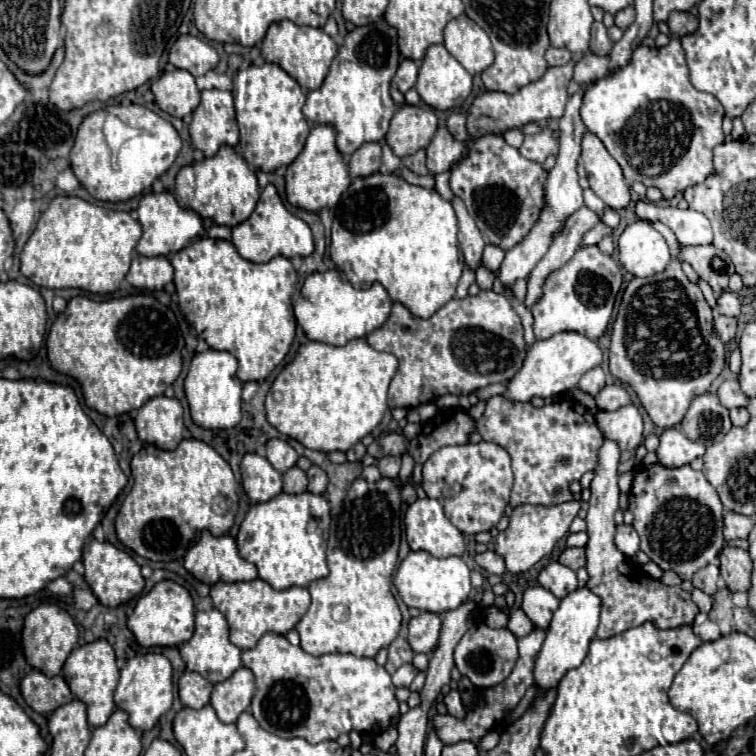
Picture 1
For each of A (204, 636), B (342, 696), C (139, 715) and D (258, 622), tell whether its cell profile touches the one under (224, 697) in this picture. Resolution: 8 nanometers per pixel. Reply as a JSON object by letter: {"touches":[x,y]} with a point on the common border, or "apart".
{"A":{"touches":[229,676]},"B":{"touches":[254,682]},"C":"apart","D":"apart"}

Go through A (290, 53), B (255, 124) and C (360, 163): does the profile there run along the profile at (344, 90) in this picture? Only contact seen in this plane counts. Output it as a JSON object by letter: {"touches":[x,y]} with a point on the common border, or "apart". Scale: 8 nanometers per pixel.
{"A":{"touches":[326,73]},"B":{"touches":[303,112]},"C":{"touches":[362,144]}}

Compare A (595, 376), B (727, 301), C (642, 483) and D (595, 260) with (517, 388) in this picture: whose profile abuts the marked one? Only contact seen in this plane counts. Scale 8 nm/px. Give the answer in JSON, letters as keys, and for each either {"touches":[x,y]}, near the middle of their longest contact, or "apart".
{"A":{"touches":[586,372]},"B":"apart","C":"apart","D":{"touches":[568,330]}}

